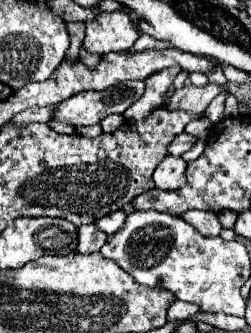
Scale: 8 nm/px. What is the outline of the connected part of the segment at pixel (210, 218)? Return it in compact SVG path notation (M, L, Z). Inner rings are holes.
M188 210L182 214L182 218L192 224L202 236L218 236L222 232L222 226L218 222L218 216L214 212L206 210Z

